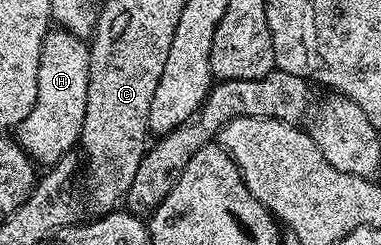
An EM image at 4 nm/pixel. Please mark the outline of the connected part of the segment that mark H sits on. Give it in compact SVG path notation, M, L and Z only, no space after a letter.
M63 29L49 30L40 50L38 97L34 109L30 109L30 117L23 119L18 128L20 148L29 159L37 164L56 165L71 147L79 144L82 121L86 117L89 77L89 44L81 36Z

